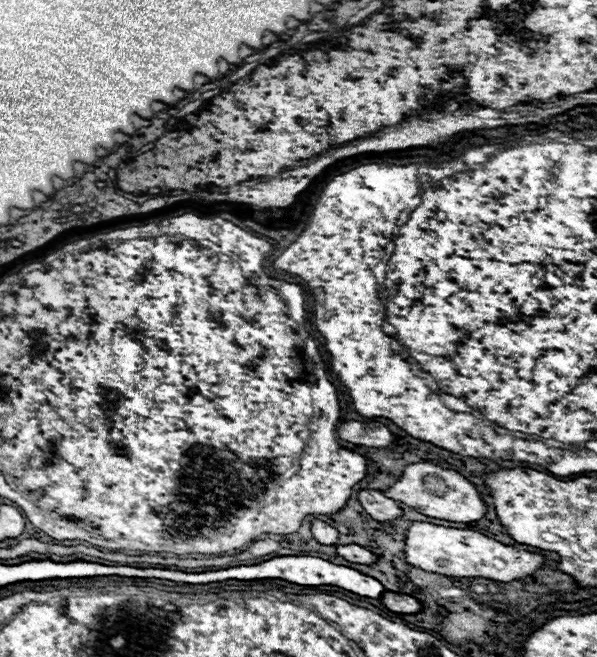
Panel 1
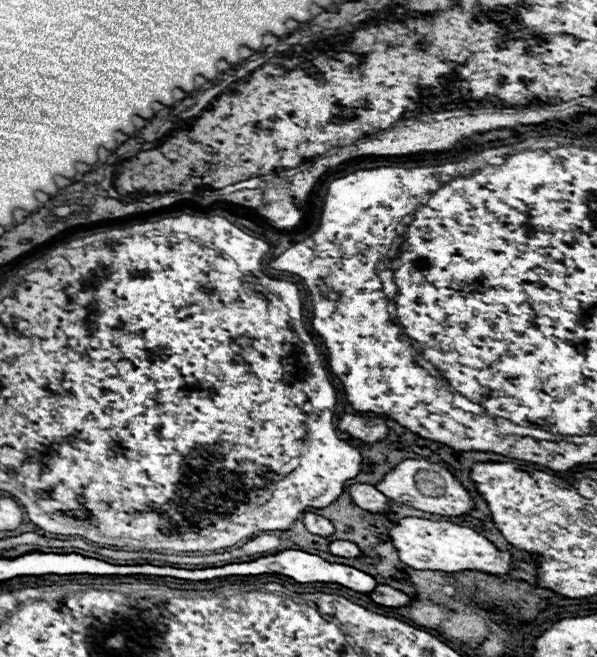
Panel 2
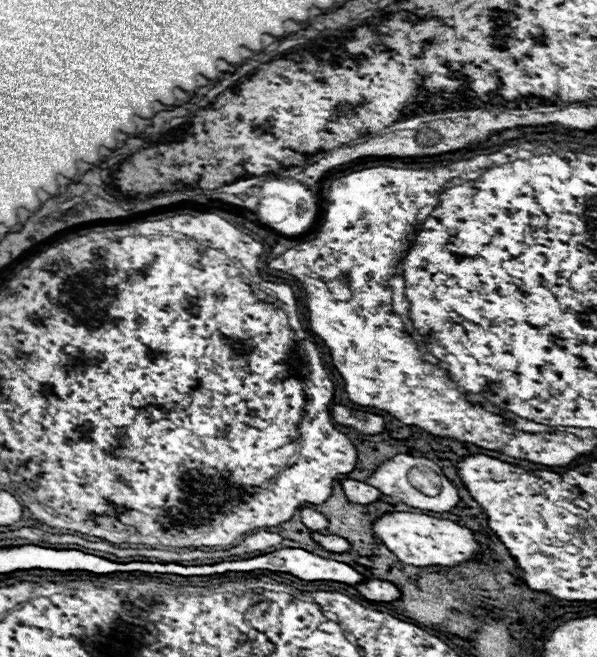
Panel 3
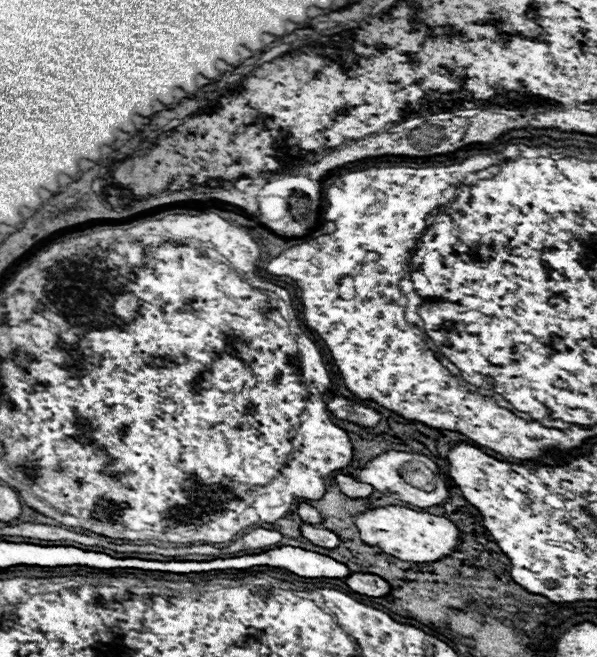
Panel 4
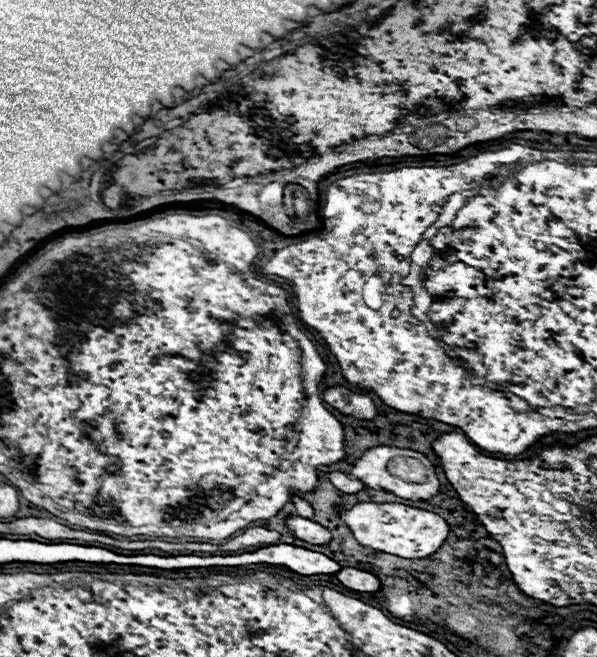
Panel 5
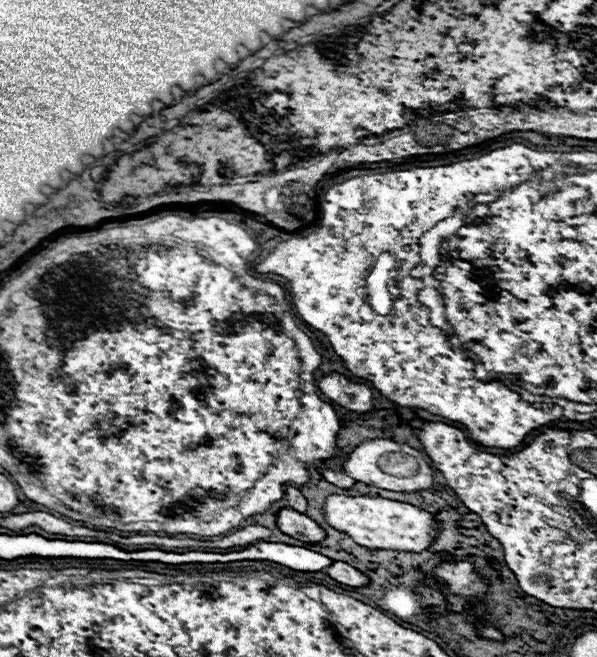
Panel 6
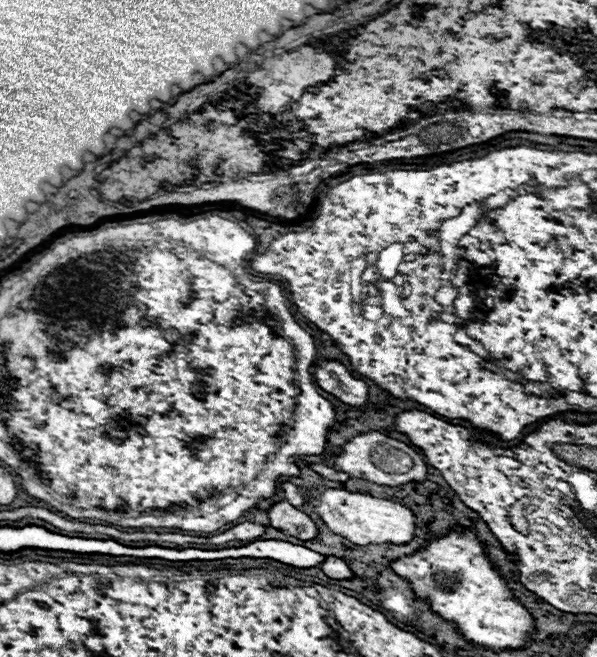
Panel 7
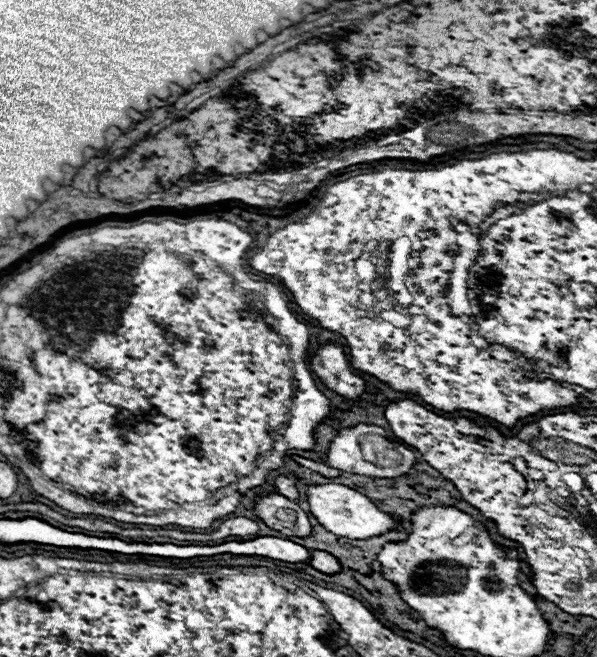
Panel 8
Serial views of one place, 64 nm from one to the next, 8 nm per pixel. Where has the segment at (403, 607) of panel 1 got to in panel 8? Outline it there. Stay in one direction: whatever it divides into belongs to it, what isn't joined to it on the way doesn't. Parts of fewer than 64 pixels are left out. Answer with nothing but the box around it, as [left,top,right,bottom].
[308,550,340,574]

